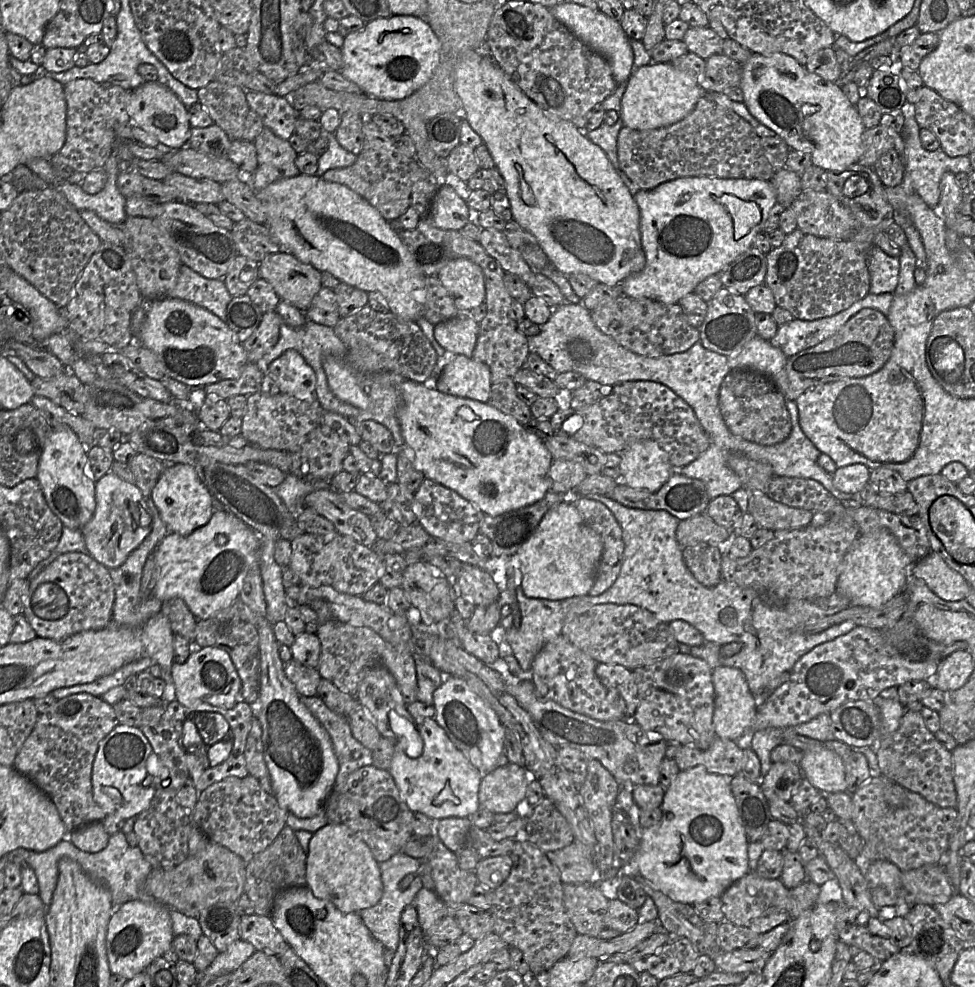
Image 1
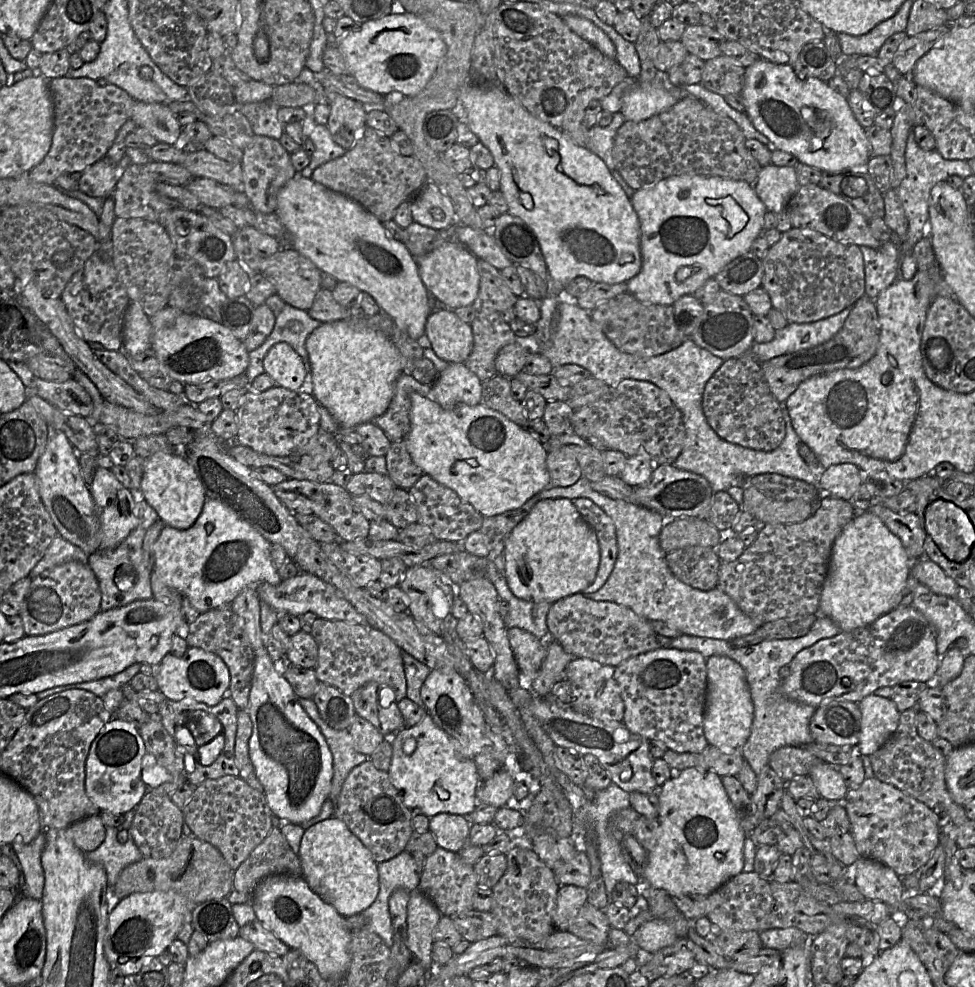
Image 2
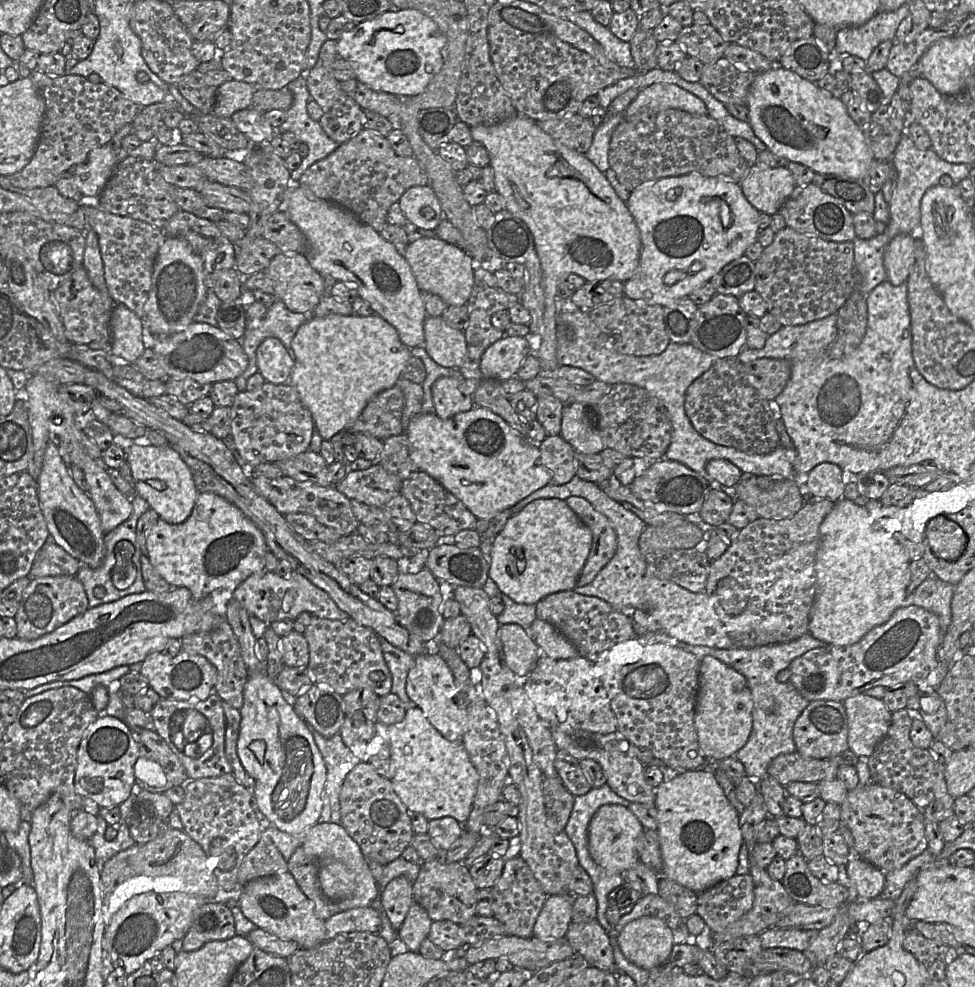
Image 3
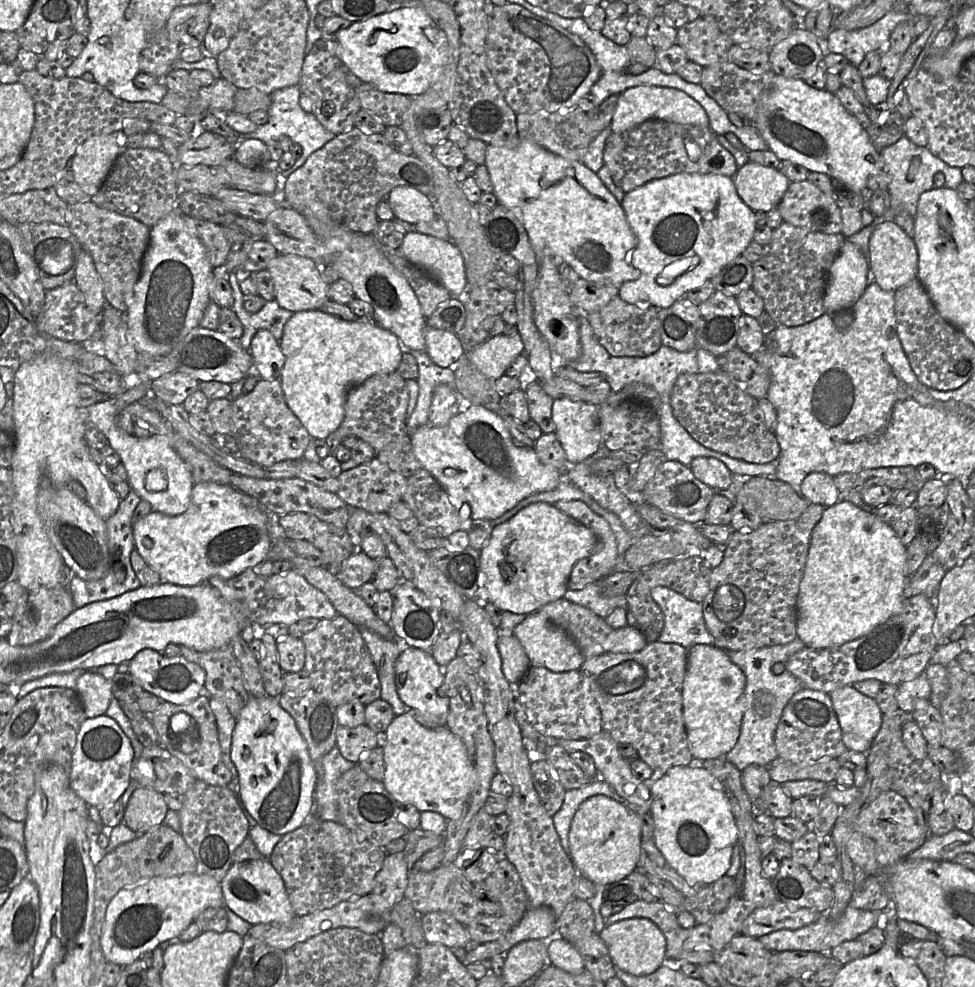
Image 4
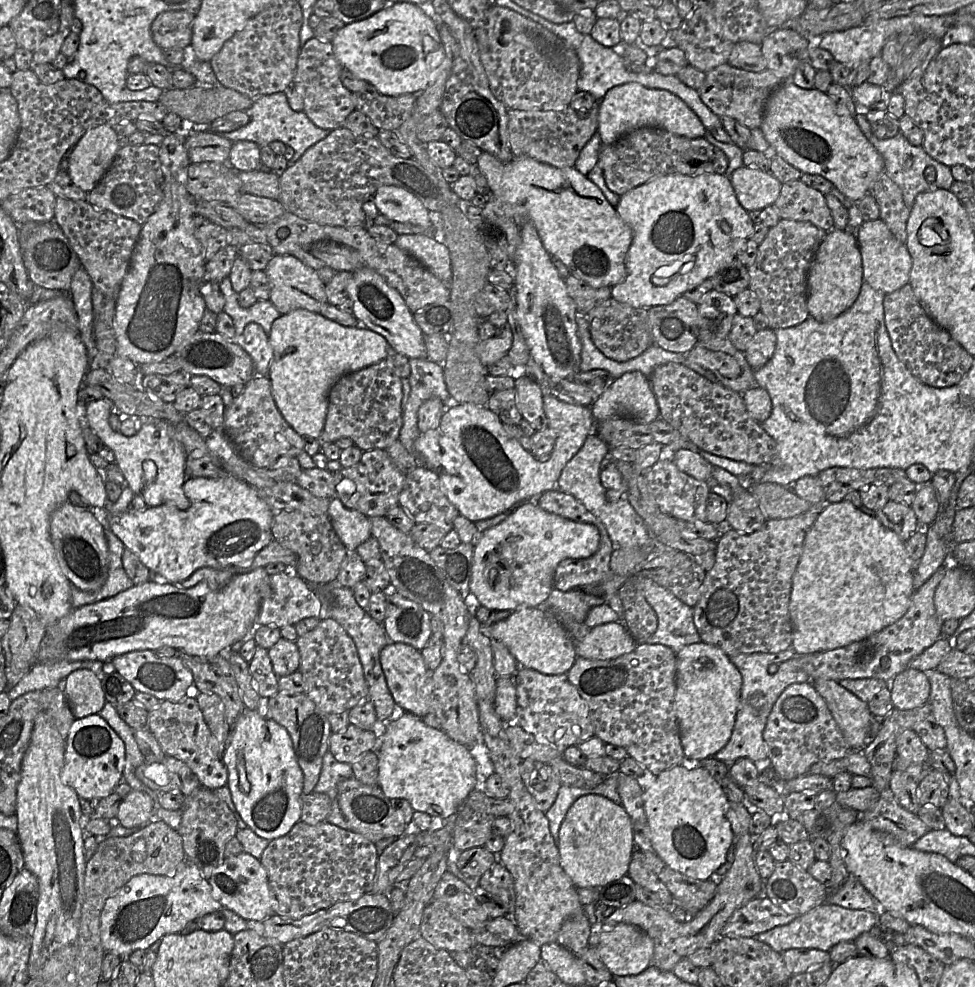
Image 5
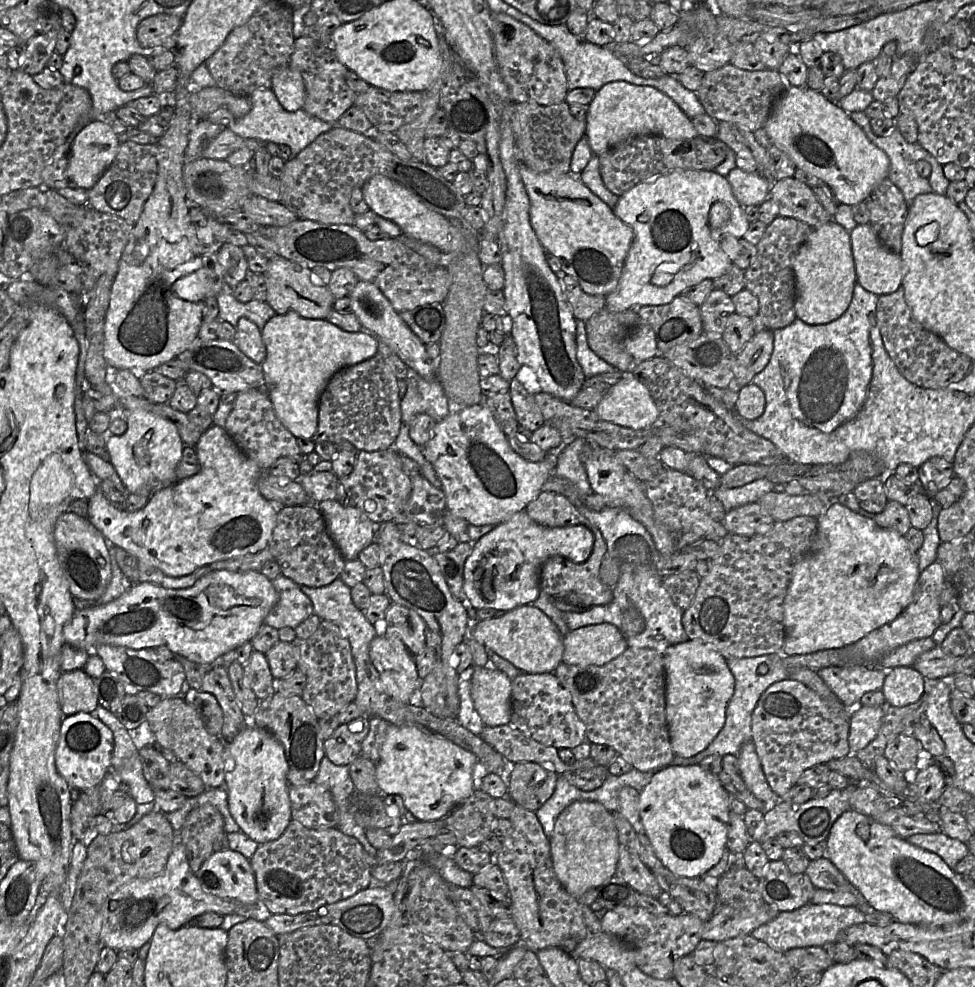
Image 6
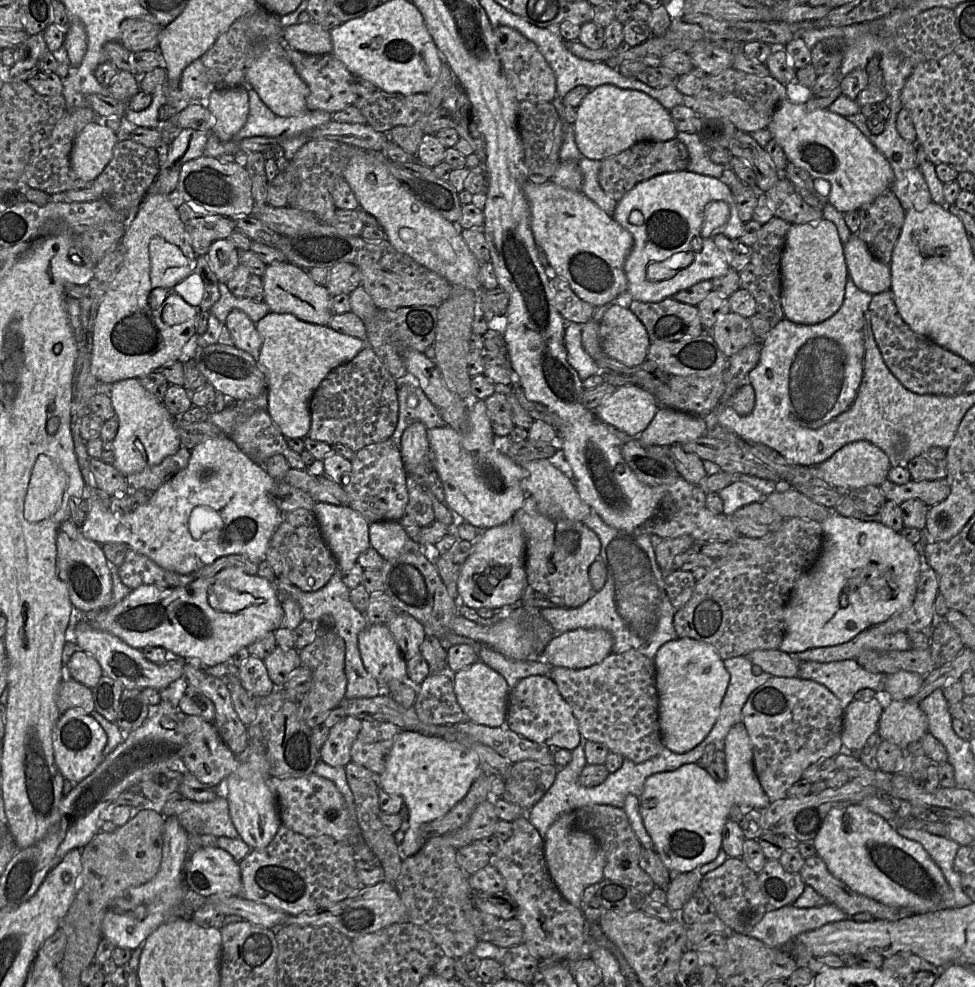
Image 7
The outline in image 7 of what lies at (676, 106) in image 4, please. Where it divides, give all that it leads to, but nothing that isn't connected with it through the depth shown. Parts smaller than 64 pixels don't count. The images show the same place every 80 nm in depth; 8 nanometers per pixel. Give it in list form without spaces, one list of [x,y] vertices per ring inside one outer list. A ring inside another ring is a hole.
[[[611,84],[591,89],[576,108],[576,113],[573,123],[575,143],[582,158],[591,160],[603,161],[636,143],[669,141],[678,134],[670,110],[656,99],[641,91],[622,89]]]

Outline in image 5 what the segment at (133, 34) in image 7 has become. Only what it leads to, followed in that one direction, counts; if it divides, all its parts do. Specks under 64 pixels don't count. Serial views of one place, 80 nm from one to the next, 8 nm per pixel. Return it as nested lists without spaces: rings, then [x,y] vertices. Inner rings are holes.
[[[185,10],[160,13],[151,25],[154,42],[163,50],[189,46],[195,14]]]

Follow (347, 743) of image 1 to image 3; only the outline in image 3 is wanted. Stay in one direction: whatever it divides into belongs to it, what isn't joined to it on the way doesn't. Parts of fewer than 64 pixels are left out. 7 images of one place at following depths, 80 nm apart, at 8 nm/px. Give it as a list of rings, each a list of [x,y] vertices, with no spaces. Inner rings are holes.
[[[313,732],[327,768],[324,793],[331,806],[330,822],[340,823],[339,794],[349,771],[360,762],[344,744],[340,734],[331,738]]]

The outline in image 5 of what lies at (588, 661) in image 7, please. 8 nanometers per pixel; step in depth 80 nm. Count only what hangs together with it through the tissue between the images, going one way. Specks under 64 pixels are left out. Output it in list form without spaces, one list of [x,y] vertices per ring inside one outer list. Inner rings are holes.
[[[608,622],[590,628],[575,646],[578,657],[610,660],[630,653],[637,644],[622,622]]]

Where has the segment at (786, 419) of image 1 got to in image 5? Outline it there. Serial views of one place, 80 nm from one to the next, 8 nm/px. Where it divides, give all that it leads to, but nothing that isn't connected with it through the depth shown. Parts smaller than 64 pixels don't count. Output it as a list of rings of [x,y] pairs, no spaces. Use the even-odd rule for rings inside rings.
[[[683,364],[657,367],[648,377],[660,418],[698,448],[751,465],[769,465],[778,455],[775,440],[748,413],[742,393],[714,383]]]

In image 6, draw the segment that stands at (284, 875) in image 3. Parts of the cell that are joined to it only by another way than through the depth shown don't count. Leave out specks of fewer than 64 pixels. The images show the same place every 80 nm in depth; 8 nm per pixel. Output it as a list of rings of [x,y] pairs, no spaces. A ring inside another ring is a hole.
[[[237,851],[214,852],[199,868],[196,876],[207,893],[247,905],[259,902],[250,860]]]

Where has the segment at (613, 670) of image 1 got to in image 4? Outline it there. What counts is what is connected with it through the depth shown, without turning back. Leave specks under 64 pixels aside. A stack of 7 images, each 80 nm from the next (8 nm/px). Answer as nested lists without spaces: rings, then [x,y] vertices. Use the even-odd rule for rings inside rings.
[[[531,666],[524,678],[516,684],[518,702],[524,707],[528,722],[543,737],[567,740],[587,739],[602,731],[599,705],[591,691],[588,679],[580,670],[553,672],[542,666]]]

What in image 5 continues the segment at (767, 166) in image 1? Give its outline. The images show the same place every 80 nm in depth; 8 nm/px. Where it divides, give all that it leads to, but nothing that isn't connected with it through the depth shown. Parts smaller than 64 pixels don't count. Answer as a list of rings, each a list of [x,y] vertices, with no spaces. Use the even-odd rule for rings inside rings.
[[[640,128],[613,144],[602,146],[599,151],[598,164],[603,171],[607,187],[622,196],[659,176],[724,174],[728,159],[720,149],[705,138],[687,138],[658,128]]]

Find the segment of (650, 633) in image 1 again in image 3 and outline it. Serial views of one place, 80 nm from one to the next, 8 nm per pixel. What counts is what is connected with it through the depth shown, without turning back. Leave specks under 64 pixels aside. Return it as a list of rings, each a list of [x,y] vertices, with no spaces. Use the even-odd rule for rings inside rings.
[[[575,590],[553,593],[538,602],[536,609],[538,618],[553,625],[575,646],[580,656],[592,662],[616,644],[636,637],[630,617],[600,598],[585,596]]]

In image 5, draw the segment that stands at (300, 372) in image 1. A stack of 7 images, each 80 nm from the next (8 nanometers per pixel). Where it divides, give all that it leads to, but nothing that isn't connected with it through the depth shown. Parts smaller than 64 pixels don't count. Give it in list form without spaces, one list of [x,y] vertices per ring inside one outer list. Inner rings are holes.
[[[256,323],[247,324],[241,338],[237,338],[237,343],[251,357],[256,375],[267,376],[273,359],[273,349],[264,329]]]

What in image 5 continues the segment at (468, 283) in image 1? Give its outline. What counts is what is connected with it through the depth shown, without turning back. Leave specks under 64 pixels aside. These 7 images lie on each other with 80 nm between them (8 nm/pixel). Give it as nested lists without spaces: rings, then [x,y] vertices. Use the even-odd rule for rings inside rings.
[[[403,234],[398,235],[395,244],[421,262],[449,287],[452,277],[450,253],[443,243],[430,235]]]

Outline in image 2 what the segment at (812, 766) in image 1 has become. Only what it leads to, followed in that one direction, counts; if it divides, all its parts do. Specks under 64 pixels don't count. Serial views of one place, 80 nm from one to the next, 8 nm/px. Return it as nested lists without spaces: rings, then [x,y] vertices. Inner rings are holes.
[[[818,762],[810,771],[820,796],[830,802],[843,802],[846,798],[848,788],[838,767],[827,763]]]

